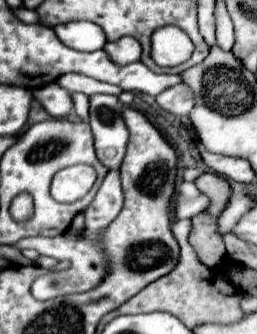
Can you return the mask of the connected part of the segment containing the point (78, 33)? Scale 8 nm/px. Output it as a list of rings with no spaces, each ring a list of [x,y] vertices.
[[[69,22],[53,28],[63,44],[79,52],[95,52],[107,44],[105,32],[93,22]]]

